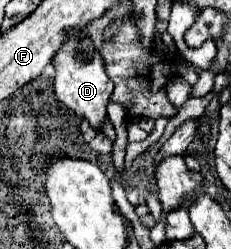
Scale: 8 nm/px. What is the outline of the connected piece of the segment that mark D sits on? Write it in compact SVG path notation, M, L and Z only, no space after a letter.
M70 34L70 38L64 42L64 46L58 50L58 54L54 56L54 92L56 98L68 106L78 118L88 120L94 130L102 130L102 124L108 122L108 112L106 106L110 102L112 96L112 80L106 76L104 70L104 60L100 54L96 54L90 62L82 62L80 60L80 36L78 34Z

